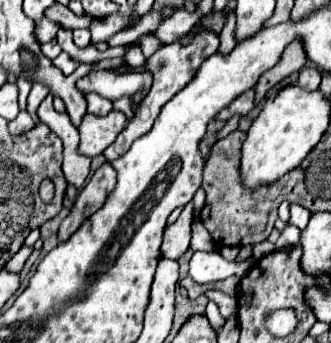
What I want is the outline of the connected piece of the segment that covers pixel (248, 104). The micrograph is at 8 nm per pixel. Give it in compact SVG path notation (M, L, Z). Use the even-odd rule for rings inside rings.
M255 89L243 93L243 97L237 97L227 109L223 109L223 111L219 113L217 119L229 121L233 115L247 115L247 113L253 109L253 105L255 105L253 101L255 101Z

